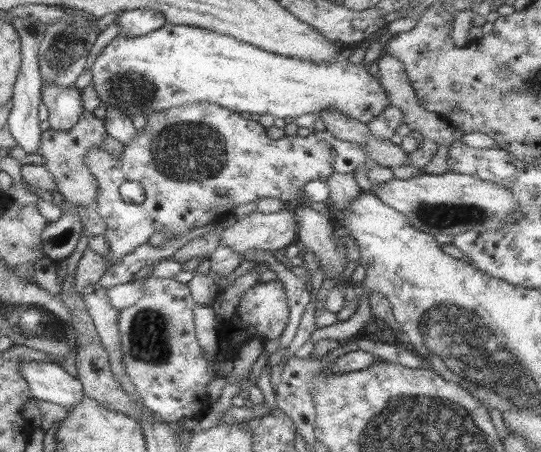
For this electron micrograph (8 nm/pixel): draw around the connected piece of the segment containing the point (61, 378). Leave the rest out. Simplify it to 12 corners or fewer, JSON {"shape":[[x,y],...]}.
{"shape":[[20,361],[31,397],[63,408],[83,397],[60,364]]}

